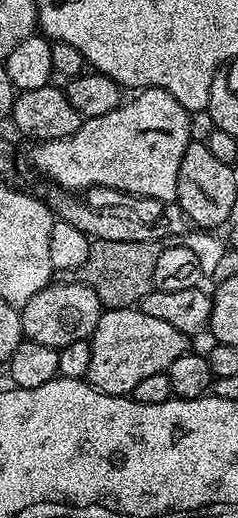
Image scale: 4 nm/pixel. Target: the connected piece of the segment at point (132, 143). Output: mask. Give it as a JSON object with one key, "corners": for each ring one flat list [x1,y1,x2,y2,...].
{"corners":[[146,86,133,99,122,101,121,107,117,110,107,112,107,116,95,116,82,121,81,127,71,136,63,136,63,140,51,140,50,142,37,142,33,150,33,166,41,174,46,174,51,181,65,192,81,192,77,190,89,190,92,186,102,186,105,190,122,190,125,194,138,194,141,198,154,198,157,204,169,204,176,199,177,185,179,184,179,164,181,157,185,151,185,147,189,145,189,118,190,111,183,108,183,104,179,104,179,100,175,100,175,96,171,96,171,92,167,92,158,86]]}

